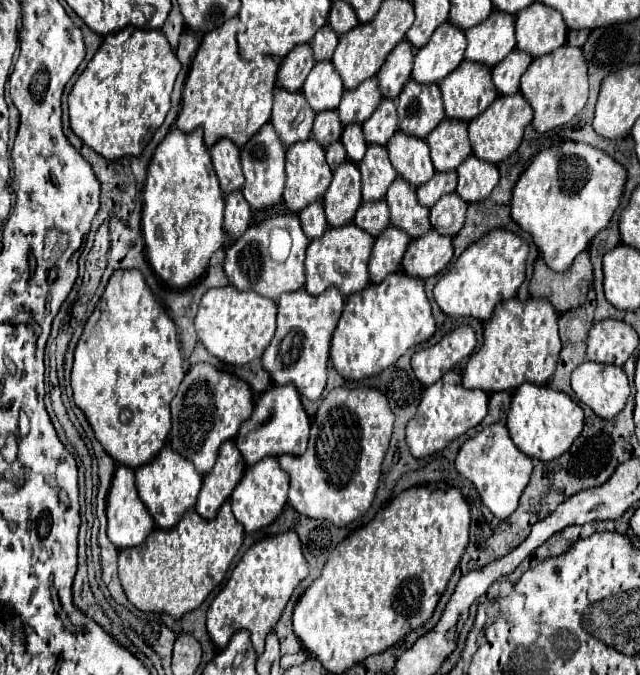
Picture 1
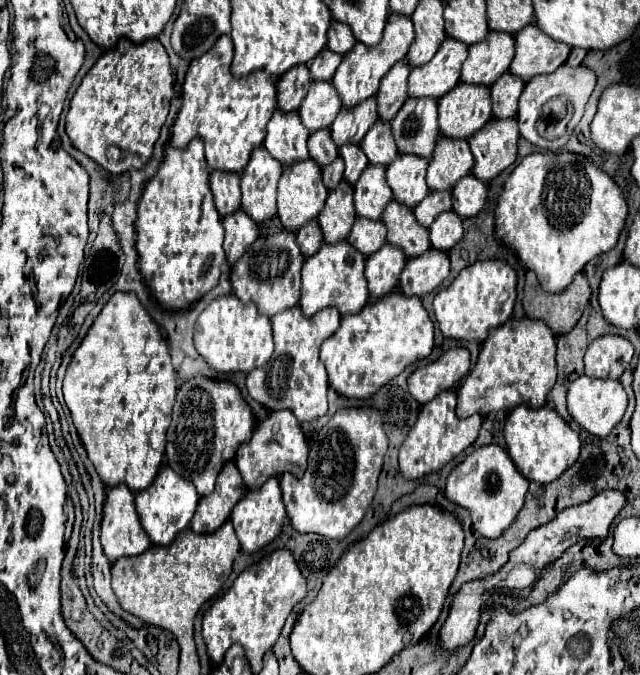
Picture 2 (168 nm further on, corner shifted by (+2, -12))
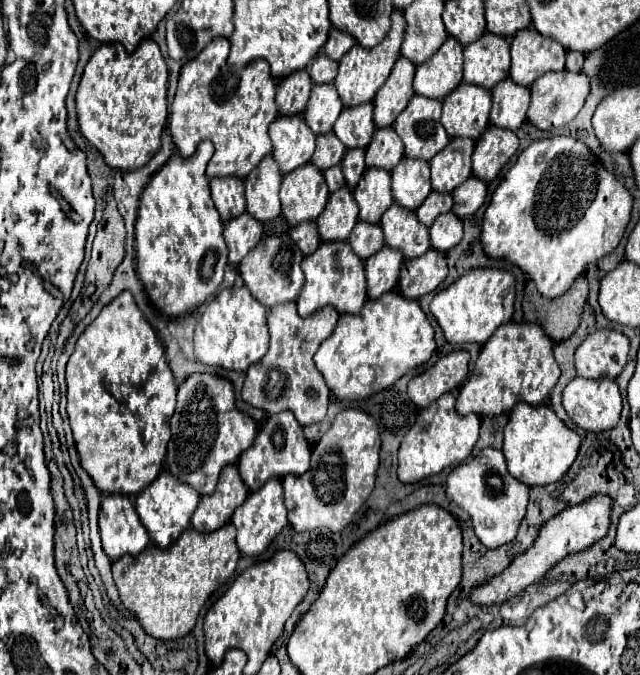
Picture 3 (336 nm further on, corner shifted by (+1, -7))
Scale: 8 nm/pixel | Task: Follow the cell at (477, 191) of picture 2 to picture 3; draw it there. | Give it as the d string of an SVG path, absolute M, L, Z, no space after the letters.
M468 177L462 185L458 185L452 191L452 197L454 197L452 213L456 213L458 217L472 215L486 199L486 183L476 177Z

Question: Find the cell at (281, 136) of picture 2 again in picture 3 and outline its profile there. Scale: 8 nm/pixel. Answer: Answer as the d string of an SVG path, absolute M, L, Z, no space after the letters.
M278 115L276 121L270 125L270 139L274 145L272 155L280 165L282 173L290 173L296 167L308 163L314 153L314 133L306 127L306 121L302 115Z

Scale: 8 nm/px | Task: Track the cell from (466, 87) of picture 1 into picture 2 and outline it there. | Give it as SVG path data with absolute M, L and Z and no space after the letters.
M457 84L439 100L439 130L447 138L471 138L493 118L489 88Z

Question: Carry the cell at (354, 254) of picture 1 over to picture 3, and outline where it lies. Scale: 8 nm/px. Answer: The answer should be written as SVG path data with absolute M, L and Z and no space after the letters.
M322 241L320 247L312 255L304 257L302 271L306 275L306 283L296 301L300 317L308 317L310 313L314 313L326 305L334 305L338 309L338 313L356 315L368 299L364 261L352 251L348 241Z

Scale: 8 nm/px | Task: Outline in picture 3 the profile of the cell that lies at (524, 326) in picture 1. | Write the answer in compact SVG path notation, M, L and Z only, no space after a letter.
M506 323L500 325L492 339L482 347L480 357L474 363L474 371L468 381L462 385L456 399L456 411L460 415L500 415L510 413L512 407L520 401L530 405L540 405L548 399L552 387L560 377L558 363L552 355L554 341L544 335L544 329L536 323Z

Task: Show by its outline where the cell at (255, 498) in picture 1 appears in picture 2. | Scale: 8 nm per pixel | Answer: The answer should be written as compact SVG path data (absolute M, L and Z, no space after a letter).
M273 476L271 480L267 480L255 492L247 492L231 512L231 522L233 522L235 534L237 534L237 538L241 542L243 552L251 554L251 552L257 552L263 546L267 546L279 534L279 530L281 530L281 526L285 522L285 516L287 514L285 514L285 506L283 506L283 500L281 500L279 478Z

